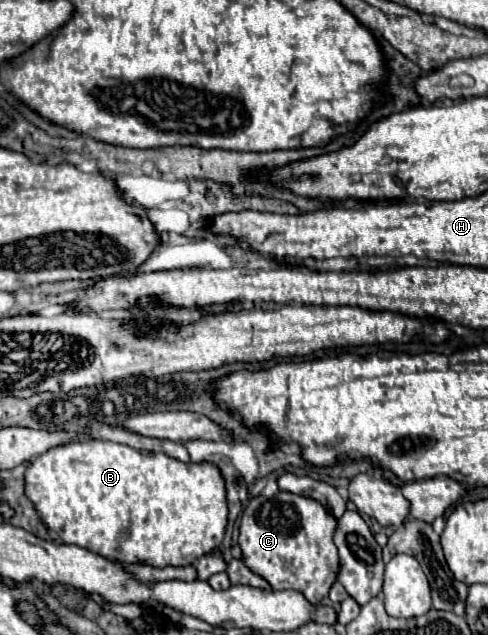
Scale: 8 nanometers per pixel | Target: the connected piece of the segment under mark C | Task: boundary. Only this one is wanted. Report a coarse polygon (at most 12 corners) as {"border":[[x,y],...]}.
{"border":[[280,491],[244,509],[238,543],[274,591],[328,597],[338,521]]}

